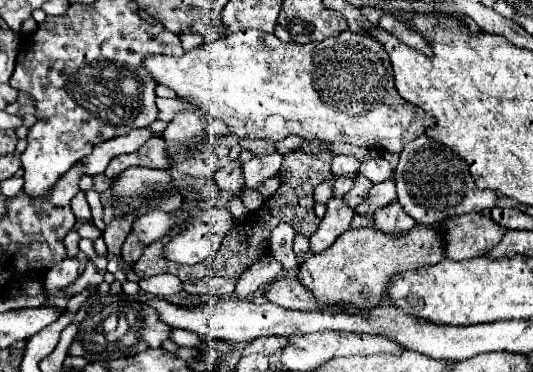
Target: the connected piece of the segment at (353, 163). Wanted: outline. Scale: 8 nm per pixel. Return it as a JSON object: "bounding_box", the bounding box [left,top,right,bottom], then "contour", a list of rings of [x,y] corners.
{"bounding_box":[332,155,360,177],"contour":[[[336,155],[332,159],[332,173],[336,177],[340,177],[340,175],[346,175],[346,177],[354,175],[358,169],[360,169],[360,161],[354,159],[352,155]]]}

